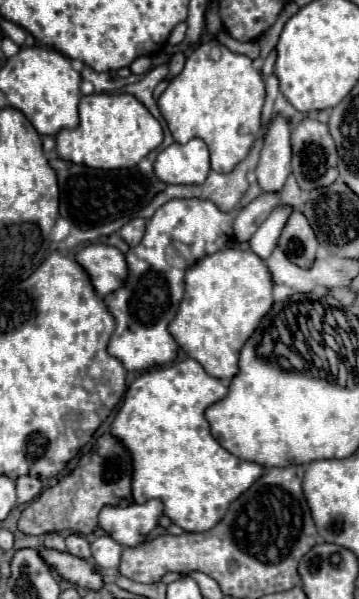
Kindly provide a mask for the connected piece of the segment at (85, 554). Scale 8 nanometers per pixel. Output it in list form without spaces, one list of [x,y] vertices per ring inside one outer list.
[[[69,535],[65,539],[67,543],[67,551],[75,557],[81,557],[81,559],[91,559],[91,549],[89,549],[89,543],[85,537],[81,535]]]

